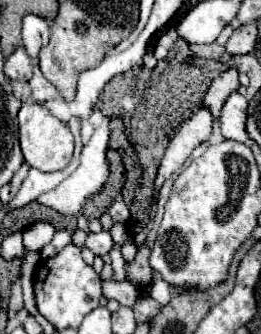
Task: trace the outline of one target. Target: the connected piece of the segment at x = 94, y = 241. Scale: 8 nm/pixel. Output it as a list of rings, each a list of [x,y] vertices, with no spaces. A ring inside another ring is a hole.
[[[108,231],[88,233],[86,235],[86,243],[84,243],[84,247],[90,249],[94,255],[106,255],[112,249],[112,245],[114,245],[114,241],[112,241]]]

